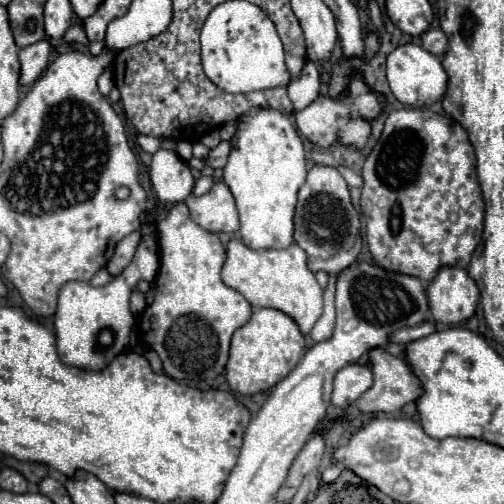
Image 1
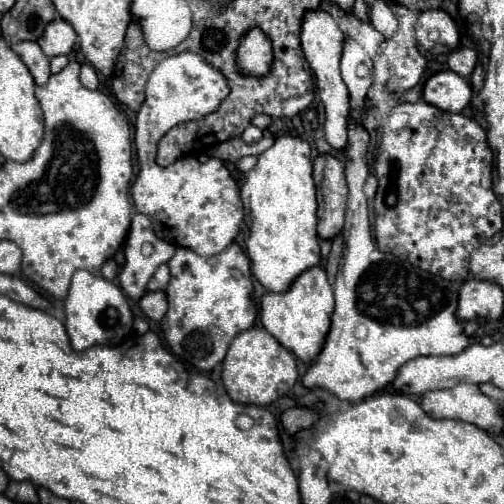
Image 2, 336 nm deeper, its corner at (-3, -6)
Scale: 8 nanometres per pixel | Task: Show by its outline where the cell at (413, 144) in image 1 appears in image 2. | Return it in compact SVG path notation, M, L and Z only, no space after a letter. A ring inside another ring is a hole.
M425 101L397 105L381 131L381 145L375 159L379 189L373 209L379 251L393 253L453 283L463 283L469 273L471 251L503 227L503 207L493 193L493 163L494 154L487 145L487 133L475 119L441 111Z

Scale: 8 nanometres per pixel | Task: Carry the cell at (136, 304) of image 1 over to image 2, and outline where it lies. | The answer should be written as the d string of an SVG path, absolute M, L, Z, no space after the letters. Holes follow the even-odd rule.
M155 291L145 293L145 295L143 295L143 299L139 301L139 307L143 309L143 313L145 313L149 319L161 321L161 319L163 319L163 315L167 313L168 309L165 292Z

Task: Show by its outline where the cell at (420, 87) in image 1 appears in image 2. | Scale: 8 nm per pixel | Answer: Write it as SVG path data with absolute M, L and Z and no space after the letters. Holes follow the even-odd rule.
M441 71L427 79L423 99L443 111L459 113L467 107L471 99L471 85L455 71Z

